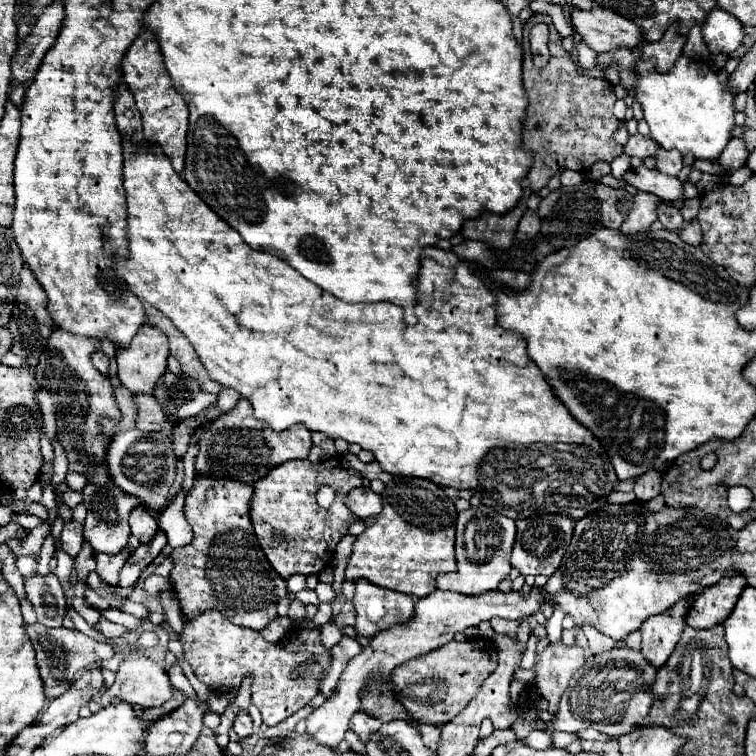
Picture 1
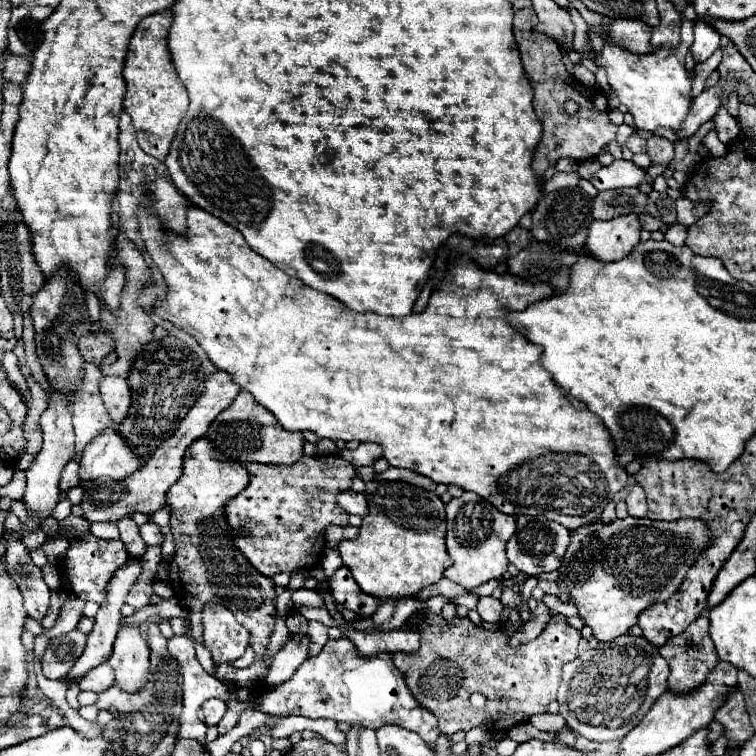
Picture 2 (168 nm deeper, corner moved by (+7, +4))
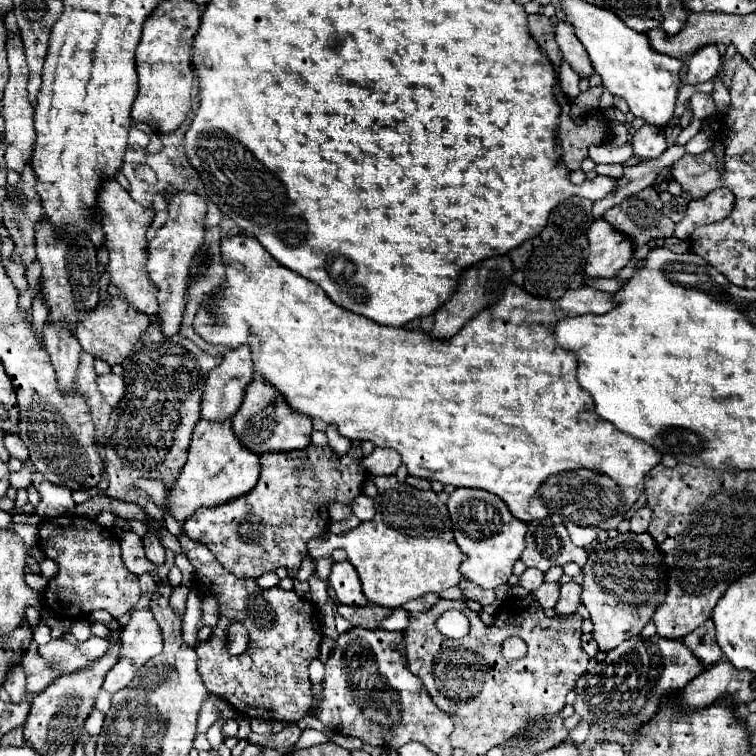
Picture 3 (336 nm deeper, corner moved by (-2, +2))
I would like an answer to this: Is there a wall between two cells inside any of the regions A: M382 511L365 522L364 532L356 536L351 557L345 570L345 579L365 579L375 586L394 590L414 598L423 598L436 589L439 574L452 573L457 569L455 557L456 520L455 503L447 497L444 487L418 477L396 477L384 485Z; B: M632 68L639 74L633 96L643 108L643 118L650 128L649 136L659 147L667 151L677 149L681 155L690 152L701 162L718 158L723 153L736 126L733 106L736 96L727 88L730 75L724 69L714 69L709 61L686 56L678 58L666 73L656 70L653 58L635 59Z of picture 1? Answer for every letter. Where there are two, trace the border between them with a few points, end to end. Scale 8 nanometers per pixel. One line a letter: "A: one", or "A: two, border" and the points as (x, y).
A: one
B: one

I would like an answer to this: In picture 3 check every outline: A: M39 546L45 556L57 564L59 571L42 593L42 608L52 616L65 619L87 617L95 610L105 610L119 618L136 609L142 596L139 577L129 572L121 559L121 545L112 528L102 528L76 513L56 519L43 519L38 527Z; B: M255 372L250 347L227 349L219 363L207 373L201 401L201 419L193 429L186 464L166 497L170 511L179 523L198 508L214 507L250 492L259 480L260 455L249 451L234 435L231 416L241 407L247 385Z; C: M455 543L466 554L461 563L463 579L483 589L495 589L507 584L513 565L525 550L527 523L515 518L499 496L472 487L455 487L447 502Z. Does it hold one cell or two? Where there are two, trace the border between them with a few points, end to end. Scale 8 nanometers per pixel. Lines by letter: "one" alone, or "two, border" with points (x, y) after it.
A: one
B: two, border (201, 419), (208, 419), (211, 422), (229, 419)
C: one

